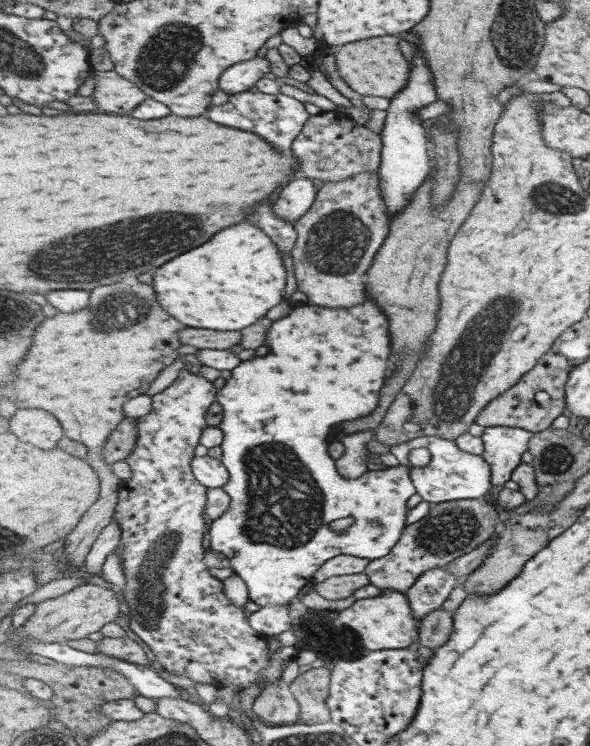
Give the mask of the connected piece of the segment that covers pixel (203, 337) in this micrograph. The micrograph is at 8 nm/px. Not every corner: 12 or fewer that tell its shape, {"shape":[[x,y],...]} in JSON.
{"shape":[[188,327],[179,332],[185,345],[229,350],[241,342],[241,331]]}

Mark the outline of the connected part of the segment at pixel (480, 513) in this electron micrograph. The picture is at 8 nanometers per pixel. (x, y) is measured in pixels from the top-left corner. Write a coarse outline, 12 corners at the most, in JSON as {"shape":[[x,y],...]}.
{"shape":[[434,504],[391,554],[371,584],[407,592],[423,573],[486,543],[500,507]]}

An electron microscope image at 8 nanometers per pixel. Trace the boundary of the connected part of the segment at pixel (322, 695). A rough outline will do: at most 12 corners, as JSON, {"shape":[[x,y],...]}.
{"shape":[[332,667],[307,668],[291,683],[300,722],[332,720]]}

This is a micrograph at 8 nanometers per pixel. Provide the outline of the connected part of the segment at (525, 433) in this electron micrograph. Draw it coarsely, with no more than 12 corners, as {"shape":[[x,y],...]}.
{"shape":[[509,426],[486,428],[482,455],[499,491],[524,462],[533,436]]}

